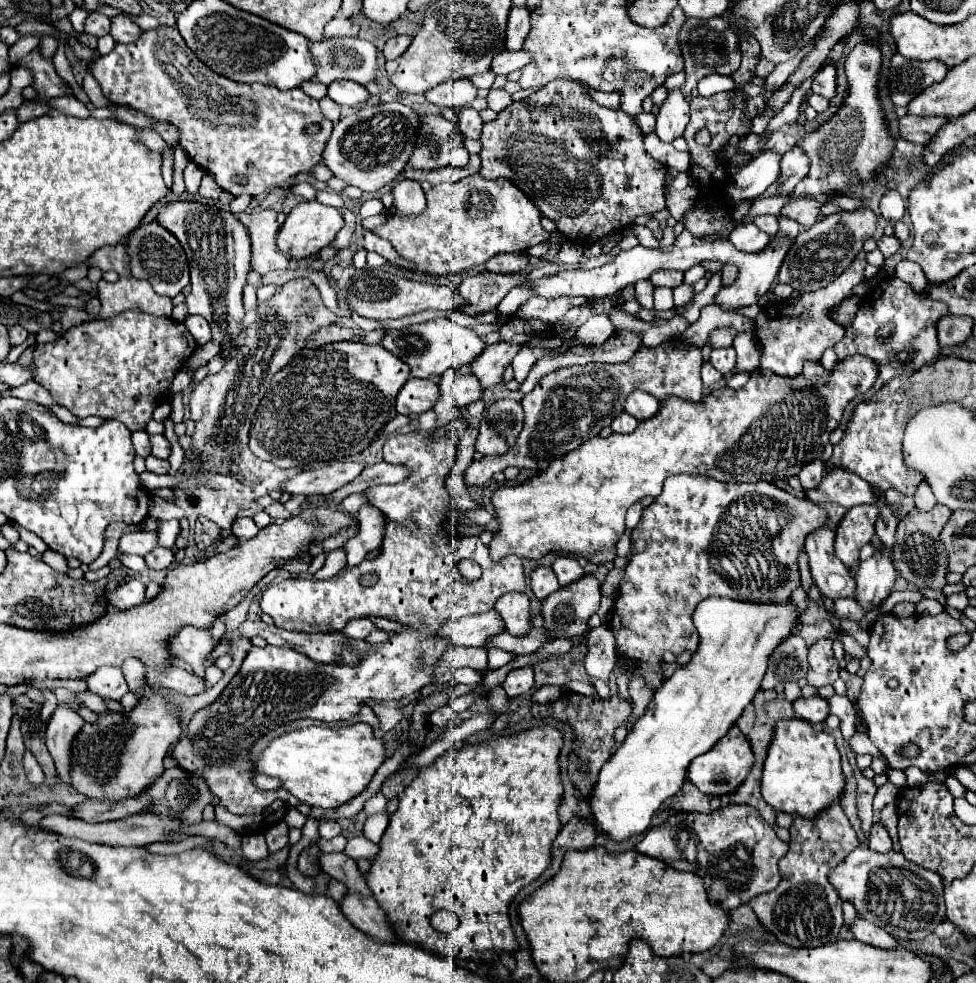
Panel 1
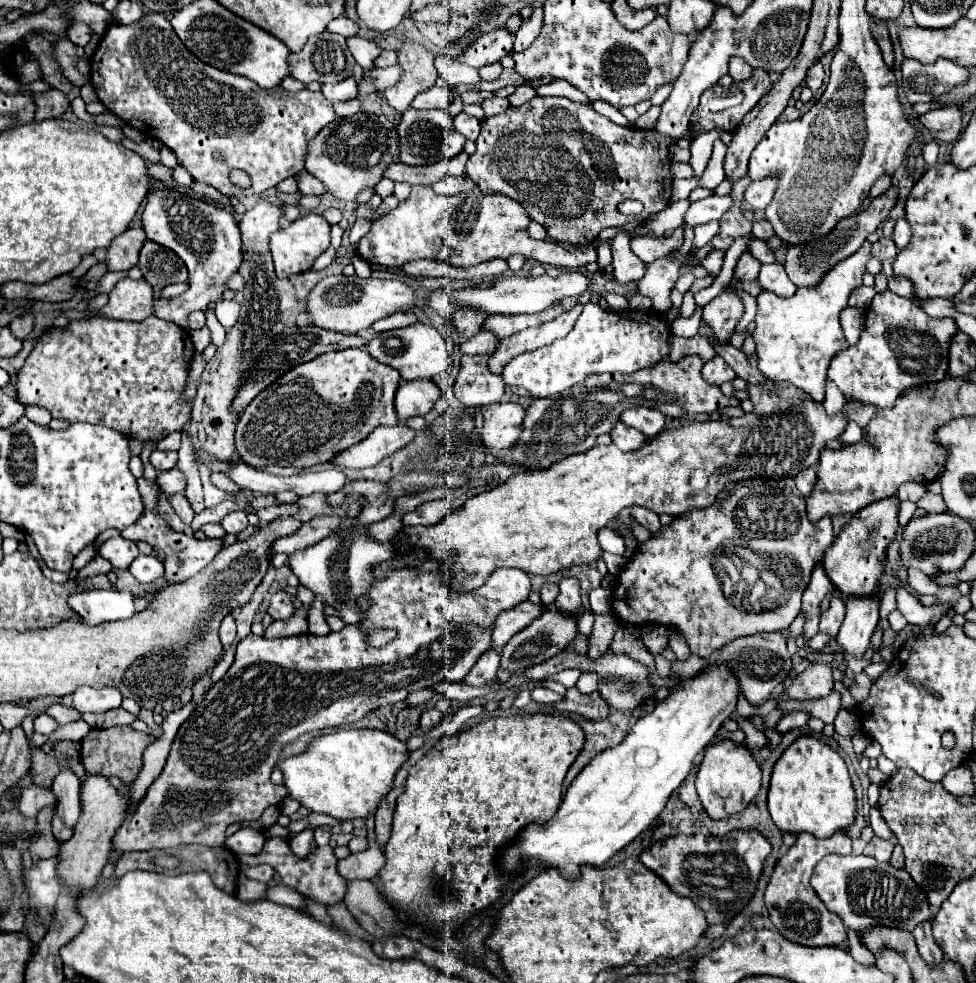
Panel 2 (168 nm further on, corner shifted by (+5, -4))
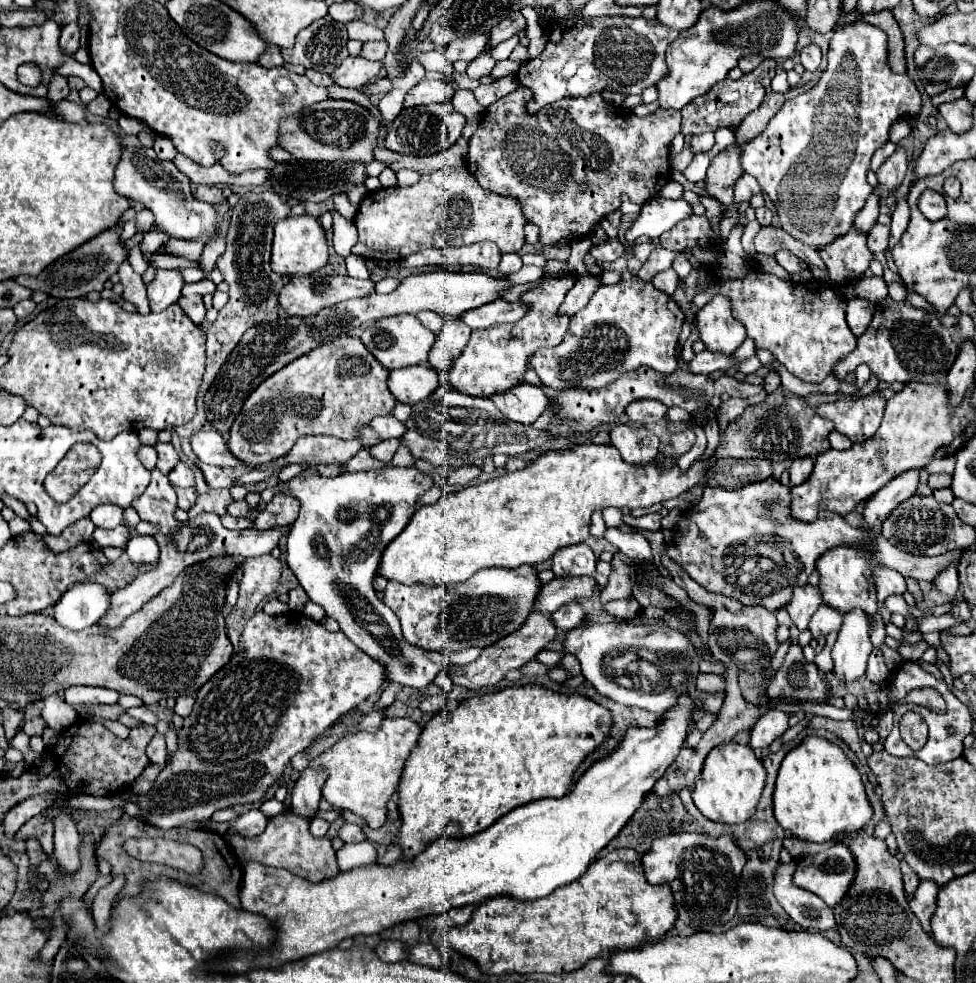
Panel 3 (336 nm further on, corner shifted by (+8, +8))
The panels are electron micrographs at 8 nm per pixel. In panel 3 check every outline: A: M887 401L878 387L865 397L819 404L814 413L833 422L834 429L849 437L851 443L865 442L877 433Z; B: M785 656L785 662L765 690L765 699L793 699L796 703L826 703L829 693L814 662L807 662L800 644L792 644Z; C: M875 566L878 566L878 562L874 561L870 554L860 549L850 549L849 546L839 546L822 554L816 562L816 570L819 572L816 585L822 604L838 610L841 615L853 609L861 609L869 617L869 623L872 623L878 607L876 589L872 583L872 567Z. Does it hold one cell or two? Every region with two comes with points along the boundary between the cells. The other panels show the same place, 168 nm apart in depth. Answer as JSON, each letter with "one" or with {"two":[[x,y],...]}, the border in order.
{"A":"one","B":"one","C":"one"}

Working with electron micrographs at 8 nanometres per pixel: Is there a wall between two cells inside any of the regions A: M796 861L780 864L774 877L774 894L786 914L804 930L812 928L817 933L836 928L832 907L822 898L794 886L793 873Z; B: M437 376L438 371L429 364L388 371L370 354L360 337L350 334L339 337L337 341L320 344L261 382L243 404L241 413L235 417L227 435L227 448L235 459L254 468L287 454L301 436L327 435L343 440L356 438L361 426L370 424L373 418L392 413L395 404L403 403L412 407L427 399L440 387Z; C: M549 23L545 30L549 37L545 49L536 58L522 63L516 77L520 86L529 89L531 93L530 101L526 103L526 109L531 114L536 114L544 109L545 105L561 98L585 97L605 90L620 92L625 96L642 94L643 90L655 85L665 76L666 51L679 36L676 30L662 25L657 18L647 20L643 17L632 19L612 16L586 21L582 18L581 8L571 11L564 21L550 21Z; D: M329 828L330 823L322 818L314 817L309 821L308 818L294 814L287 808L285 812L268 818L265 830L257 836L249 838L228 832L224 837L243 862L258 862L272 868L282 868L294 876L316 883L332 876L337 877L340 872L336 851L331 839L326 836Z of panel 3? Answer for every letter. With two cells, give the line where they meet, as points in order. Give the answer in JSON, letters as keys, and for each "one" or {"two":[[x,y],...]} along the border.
{"A":"one","B":{"two":[[389,371],[386,386],[397,403]]},"C":"one","D":{"two":[[310,821],[309,831],[312,835],[317,837],[325,835]]}}

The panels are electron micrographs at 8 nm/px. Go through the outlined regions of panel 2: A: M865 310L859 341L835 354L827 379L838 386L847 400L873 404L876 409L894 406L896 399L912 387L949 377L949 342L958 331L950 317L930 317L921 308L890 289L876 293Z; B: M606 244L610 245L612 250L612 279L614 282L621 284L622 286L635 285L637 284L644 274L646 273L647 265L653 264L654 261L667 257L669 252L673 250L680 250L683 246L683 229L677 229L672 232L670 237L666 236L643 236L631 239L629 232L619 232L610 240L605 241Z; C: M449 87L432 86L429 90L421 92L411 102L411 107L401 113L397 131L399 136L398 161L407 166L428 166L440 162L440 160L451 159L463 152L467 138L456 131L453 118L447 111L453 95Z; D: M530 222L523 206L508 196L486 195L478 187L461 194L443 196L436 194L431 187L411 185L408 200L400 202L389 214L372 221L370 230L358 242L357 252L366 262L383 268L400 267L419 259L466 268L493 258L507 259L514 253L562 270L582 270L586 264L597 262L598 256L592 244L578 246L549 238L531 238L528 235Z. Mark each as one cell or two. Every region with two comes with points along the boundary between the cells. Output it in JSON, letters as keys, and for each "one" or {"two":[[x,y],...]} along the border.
{"A":"one","B":{"two":[[631,239],[630,248],[647,264]]},"C":{"two":[[410,107],[428,109],[446,110]]},"D":"one"}

